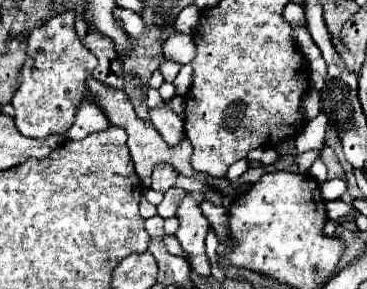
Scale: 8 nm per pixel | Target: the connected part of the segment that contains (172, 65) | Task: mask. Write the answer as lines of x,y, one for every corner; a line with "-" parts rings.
161,54
159,60
161,60
161,62
159,62
159,72
163,74
165,82
173,82
175,76
179,74
179,70
181,70
181,64
175,62
175,60
169,60
165,54

